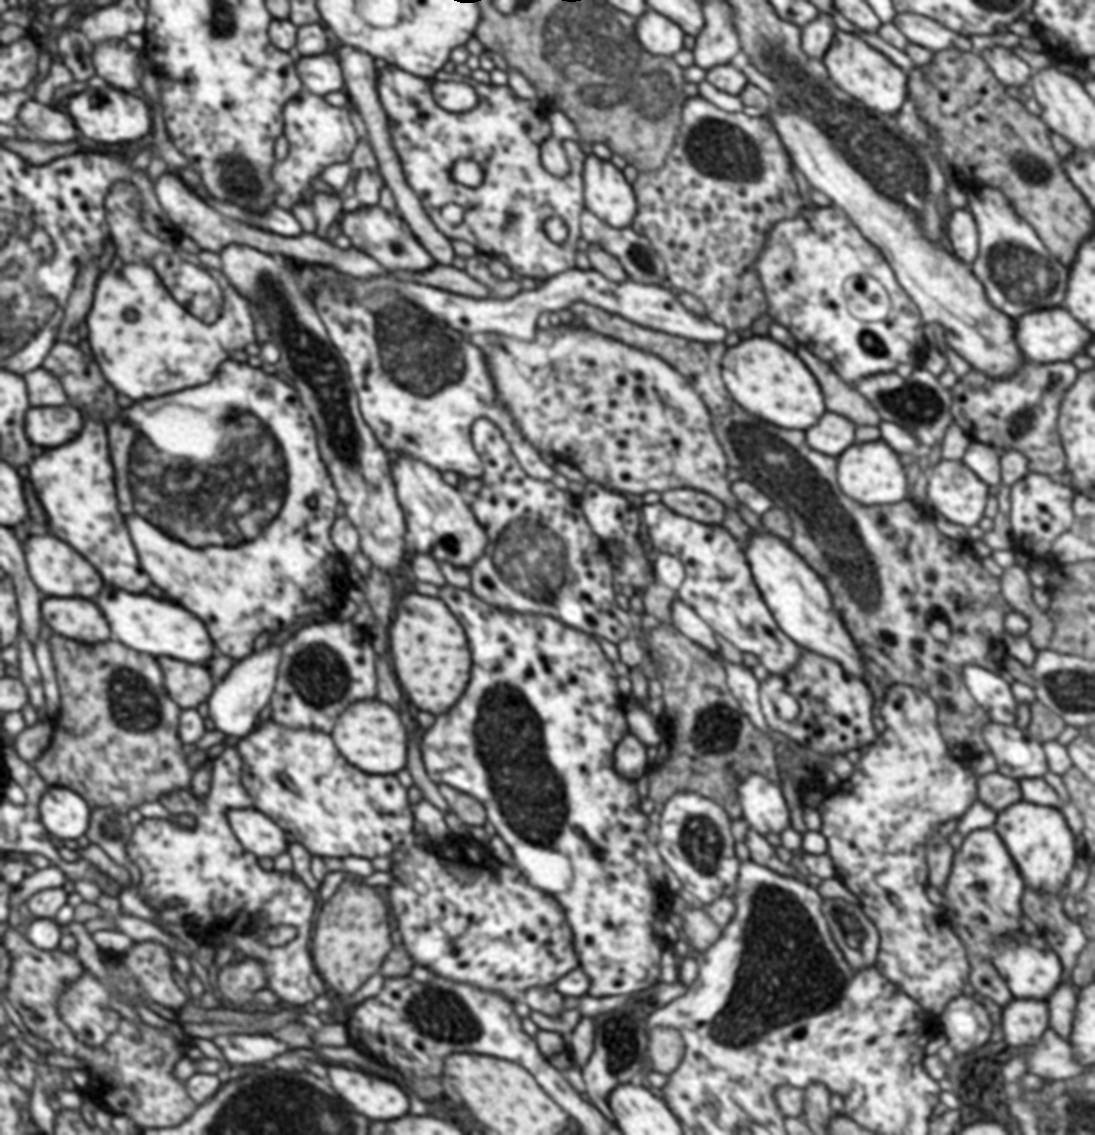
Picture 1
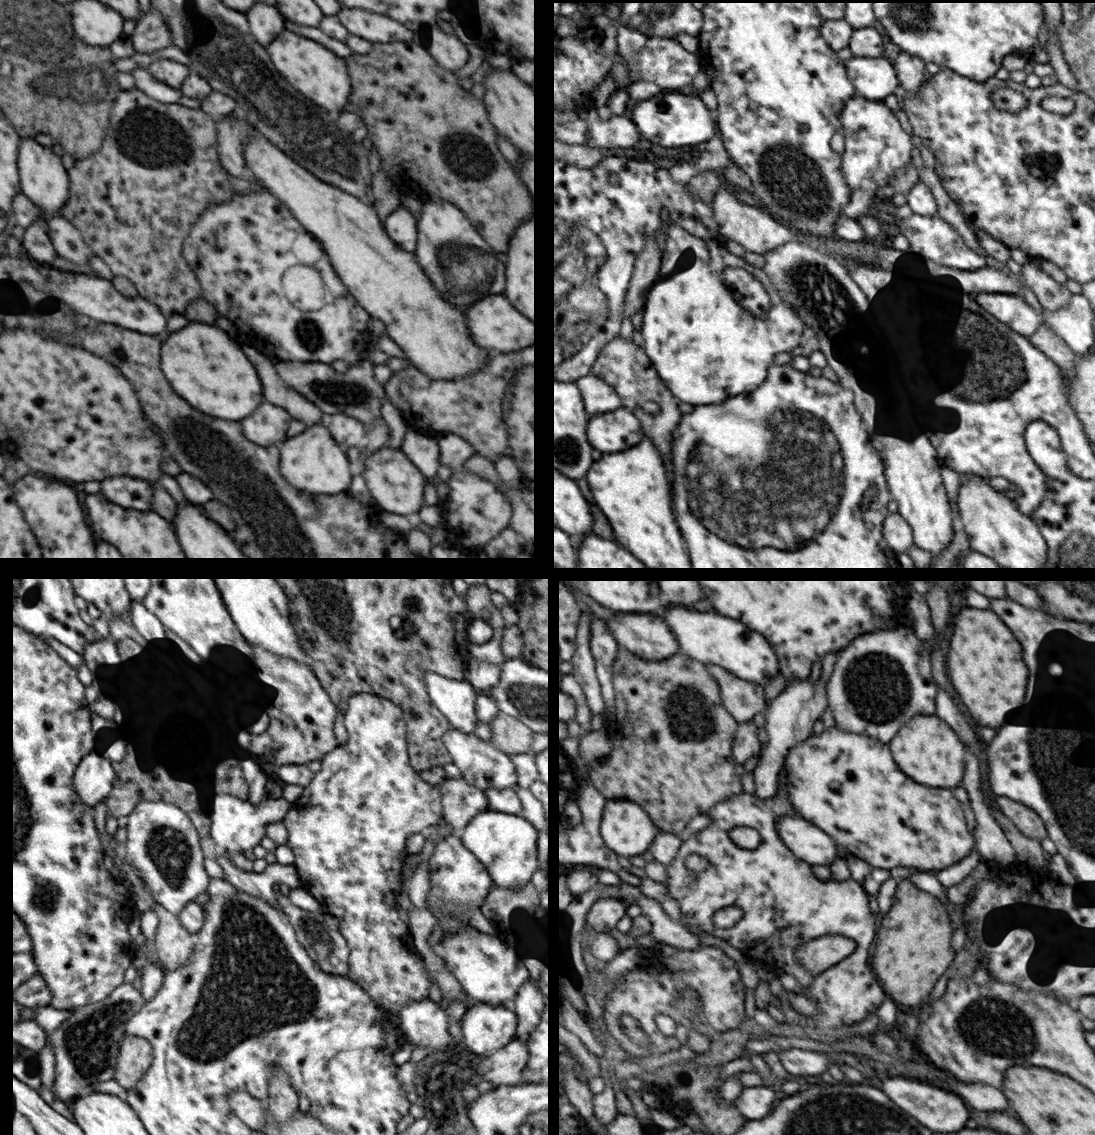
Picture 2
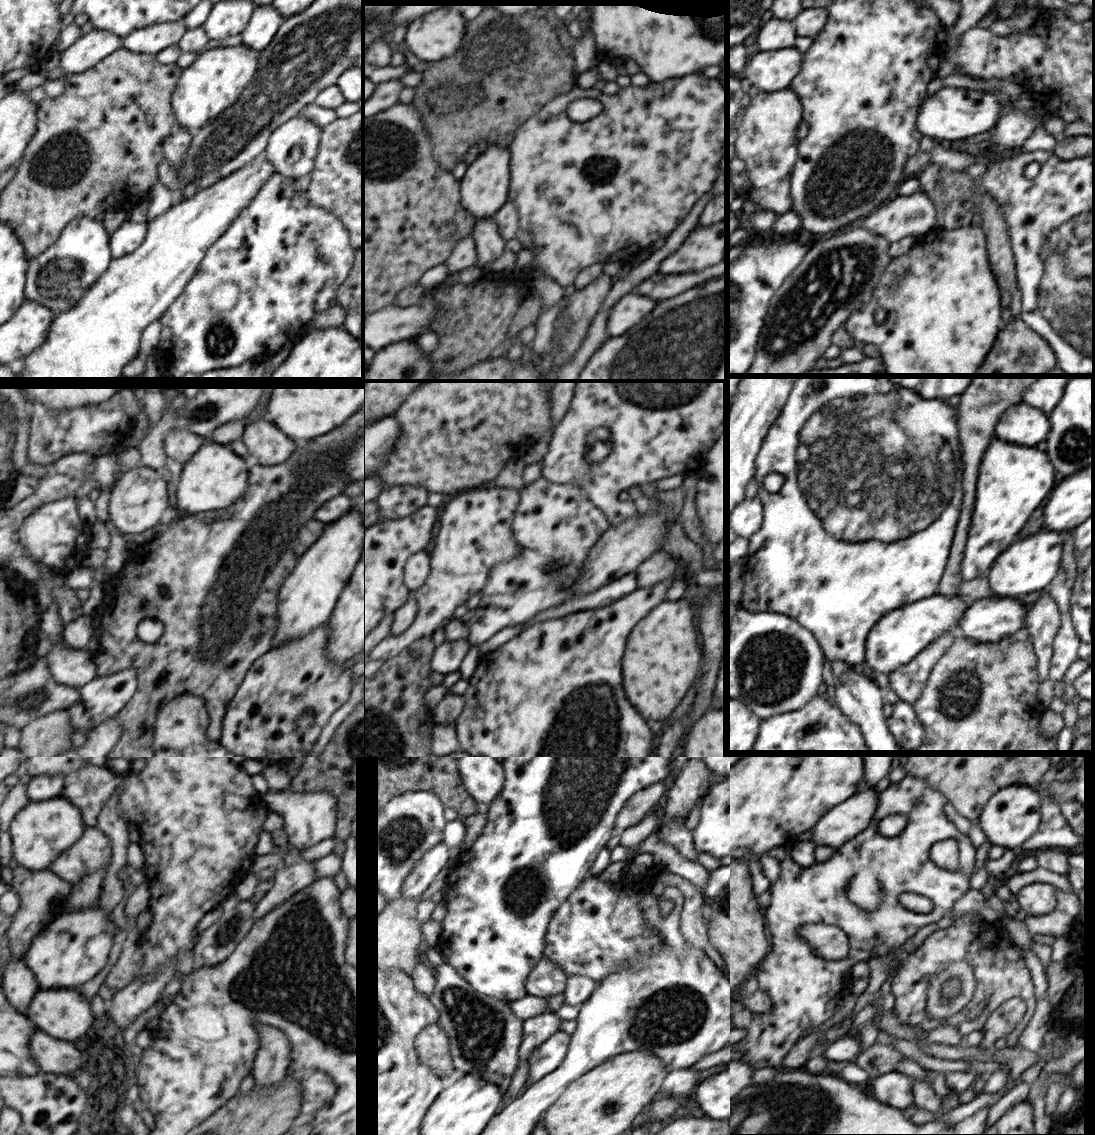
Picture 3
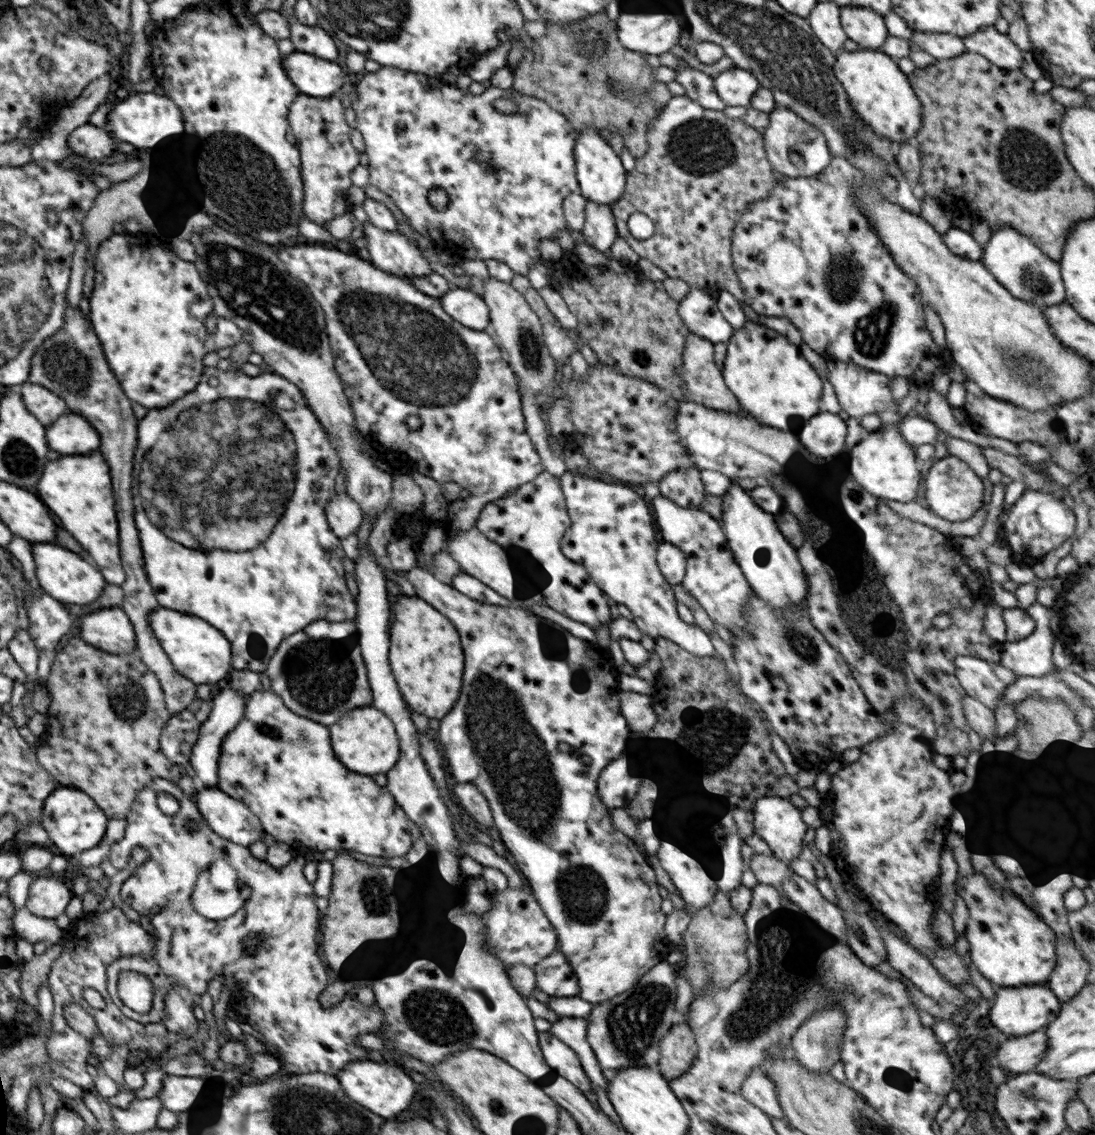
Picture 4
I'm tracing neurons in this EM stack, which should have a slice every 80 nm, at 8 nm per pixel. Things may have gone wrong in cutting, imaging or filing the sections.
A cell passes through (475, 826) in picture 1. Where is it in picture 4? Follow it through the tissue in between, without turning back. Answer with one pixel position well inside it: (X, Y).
(468, 795)

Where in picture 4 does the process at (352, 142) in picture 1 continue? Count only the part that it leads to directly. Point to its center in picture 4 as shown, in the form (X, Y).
(327, 157)

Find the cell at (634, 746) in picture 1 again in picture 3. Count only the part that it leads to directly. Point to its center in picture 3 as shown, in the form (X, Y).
(483, 776)

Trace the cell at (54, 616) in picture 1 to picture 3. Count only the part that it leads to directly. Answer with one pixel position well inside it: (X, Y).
(989, 620)

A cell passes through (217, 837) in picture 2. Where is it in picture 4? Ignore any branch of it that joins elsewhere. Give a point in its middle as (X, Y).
(777, 822)

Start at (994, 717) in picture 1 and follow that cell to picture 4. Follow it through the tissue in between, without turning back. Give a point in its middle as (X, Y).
(984, 681)

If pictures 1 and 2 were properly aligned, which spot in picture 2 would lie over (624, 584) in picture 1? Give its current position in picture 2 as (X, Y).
(89, 595)

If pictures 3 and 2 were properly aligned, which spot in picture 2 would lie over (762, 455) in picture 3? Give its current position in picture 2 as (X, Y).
(882, 465)

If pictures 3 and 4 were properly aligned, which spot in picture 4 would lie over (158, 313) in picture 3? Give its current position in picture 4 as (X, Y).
(932, 315)

